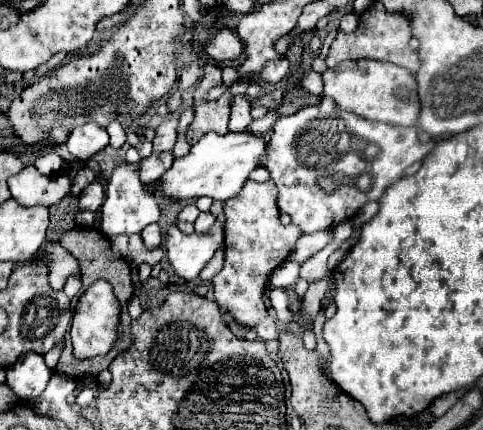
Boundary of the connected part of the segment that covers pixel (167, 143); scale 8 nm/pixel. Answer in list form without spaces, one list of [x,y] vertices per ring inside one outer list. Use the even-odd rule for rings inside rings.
[[[168,118],[156,128],[156,138],[154,138],[154,152],[156,154],[174,148],[176,128],[178,128],[178,120],[176,118]]]

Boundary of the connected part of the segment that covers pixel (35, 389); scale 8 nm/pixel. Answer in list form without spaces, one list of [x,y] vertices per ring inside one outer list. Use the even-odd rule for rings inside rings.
[[[26,354],[6,370],[6,384],[20,400],[32,400],[44,392],[50,376],[42,356]]]

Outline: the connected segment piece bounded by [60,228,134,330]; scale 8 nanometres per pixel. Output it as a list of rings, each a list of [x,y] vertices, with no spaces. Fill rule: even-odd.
[[[74,228],[74,230],[70,230],[70,232],[66,232],[66,234],[60,236],[60,244],[62,244],[74,258],[78,258],[78,262],[80,262],[80,266],[82,266],[82,282],[84,282],[84,284],[92,284],[92,282],[96,282],[96,280],[100,280],[100,278],[104,278],[104,280],[108,280],[108,282],[112,284],[112,288],[114,288],[114,292],[116,292],[116,296],[118,296],[118,300],[120,300],[120,304],[122,304],[122,326],[124,326],[124,330],[130,330],[132,318],[130,318],[128,312],[126,312],[128,300],[130,300],[130,296],[132,296],[132,292],[134,292],[134,288],[132,288],[132,268],[130,268],[130,264],[128,264],[124,258],[118,258],[118,256],[112,254],[110,240],[99,230]]]

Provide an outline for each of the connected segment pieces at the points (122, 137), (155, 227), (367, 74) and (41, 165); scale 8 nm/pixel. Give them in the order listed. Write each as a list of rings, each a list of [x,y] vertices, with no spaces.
[[[112,122],[108,126],[108,134],[110,134],[110,146],[112,148],[122,148],[126,142],[126,132],[118,122]]]
[[[148,224],[144,230],[142,230],[142,240],[144,240],[144,246],[148,250],[154,250],[158,246],[162,246],[164,242],[164,230],[160,228],[160,224]]]
[[[358,60],[358,62],[342,62],[336,68],[328,68],[324,74],[324,96],[334,98],[340,110],[354,112],[366,120],[386,122],[394,126],[412,126],[418,128],[418,84],[412,72],[400,68],[390,62],[378,60]]]
[[[50,152],[50,154],[46,154],[46,156],[42,156],[42,158],[36,160],[36,168],[44,176],[50,176],[50,174],[60,172],[62,164],[64,164],[64,160],[58,154],[54,154],[54,152]]]

